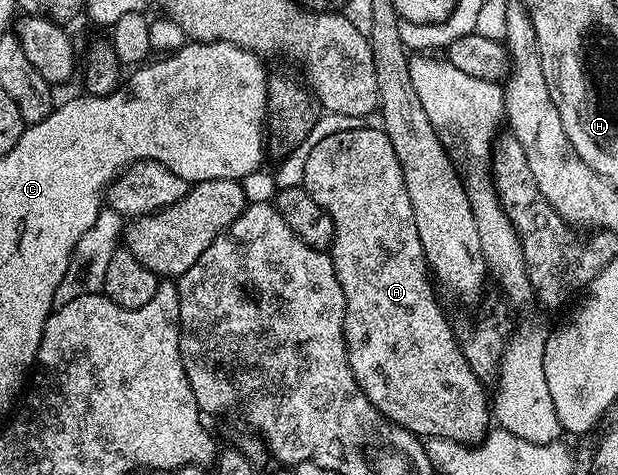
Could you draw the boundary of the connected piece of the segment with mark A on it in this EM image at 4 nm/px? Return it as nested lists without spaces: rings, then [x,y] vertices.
[[[379,127],[331,133],[307,149],[302,187],[313,195],[313,203],[333,219],[335,234],[329,256],[345,295],[345,347],[349,367],[361,391],[386,420],[394,421],[420,439],[444,437],[462,445],[479,444],[493,425],[489,393],[483,390],[484,382],[469,367],[460,338],[457,333],[455,337],[431,290],[429,266],[421,247],[421,235],[417,235],[417,219],[413,219],[413,203],[409,191],[405,191],[405,179],[393,143],[389,143]]]

